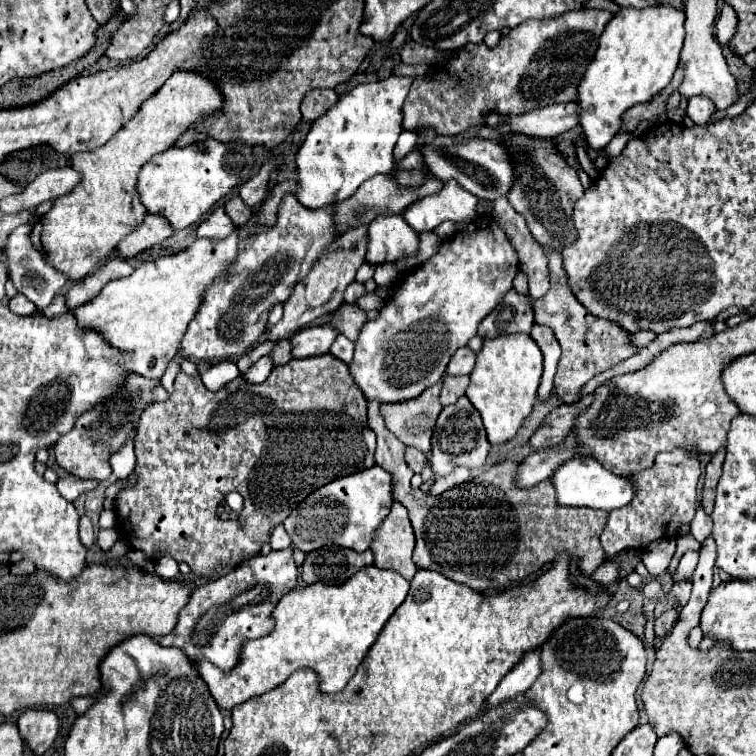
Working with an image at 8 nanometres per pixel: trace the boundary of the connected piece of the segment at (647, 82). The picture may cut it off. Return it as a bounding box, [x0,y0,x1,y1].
[577,6,685,150]

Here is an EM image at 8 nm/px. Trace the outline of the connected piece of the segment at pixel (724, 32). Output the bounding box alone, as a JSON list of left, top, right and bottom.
[717,4,737,44]

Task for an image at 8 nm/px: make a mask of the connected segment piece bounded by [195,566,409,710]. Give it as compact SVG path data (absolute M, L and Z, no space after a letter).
M367 566L365 570L359 570L357 574L353 574L353 578L349 578L341 586L311 584L311 586L295 588L279 600L279 604L273 612L275 630L263 638L247 640L243 646L243 652L241 652L241 660L235 670L223 672L207 660L199 660L199 662L195 662L195 666L201 674L201 678L207 682L209 692L221 710L231 710L233 706L237 706L249 698L261 696L261 694L277 688L299 668L313 668L315 672L319 672L323 692L329 692L329 694L339 692L345 688L345 684L355 674L361 660L367 656L369 648L377 640L385 622L403 604L403 600L407 598L407 592L409 592L409 582L401 574L397 574L393 570L381 570L375 566Z

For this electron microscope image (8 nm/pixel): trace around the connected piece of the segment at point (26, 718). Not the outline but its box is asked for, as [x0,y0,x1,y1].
[17,710,59,754]

